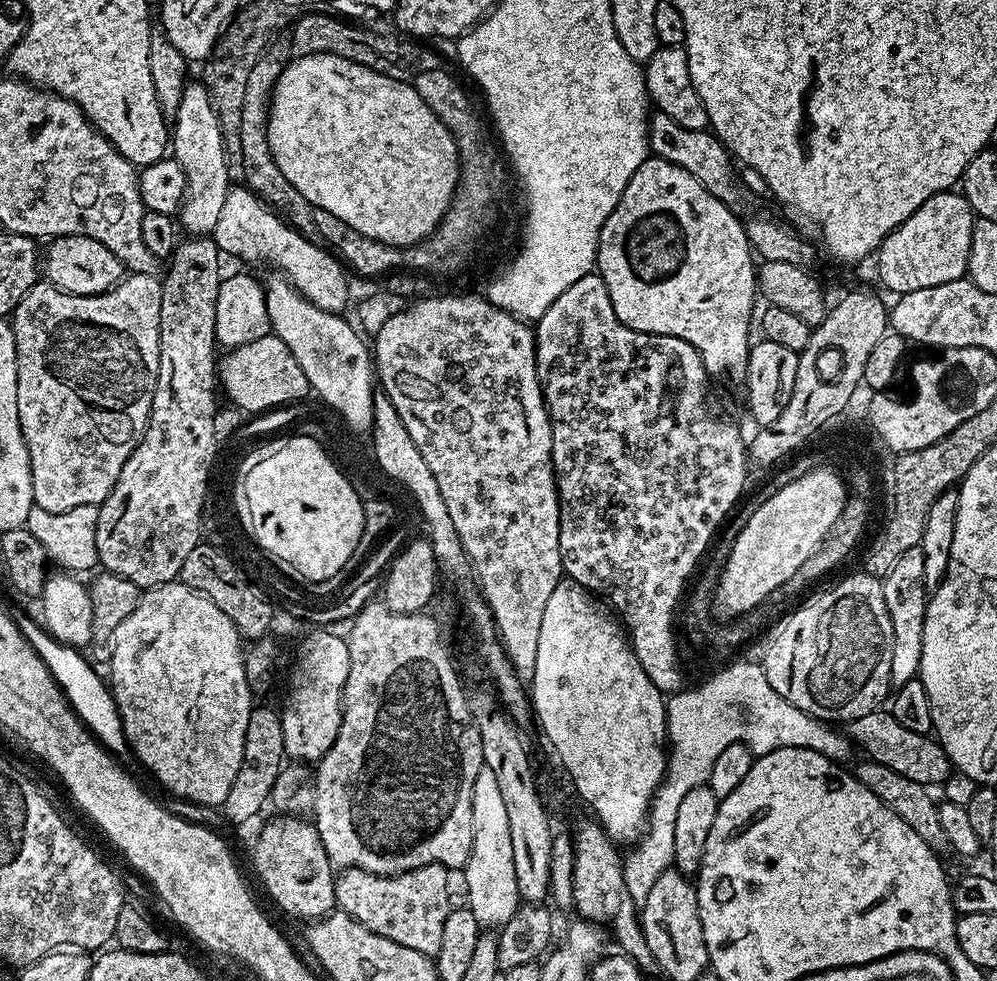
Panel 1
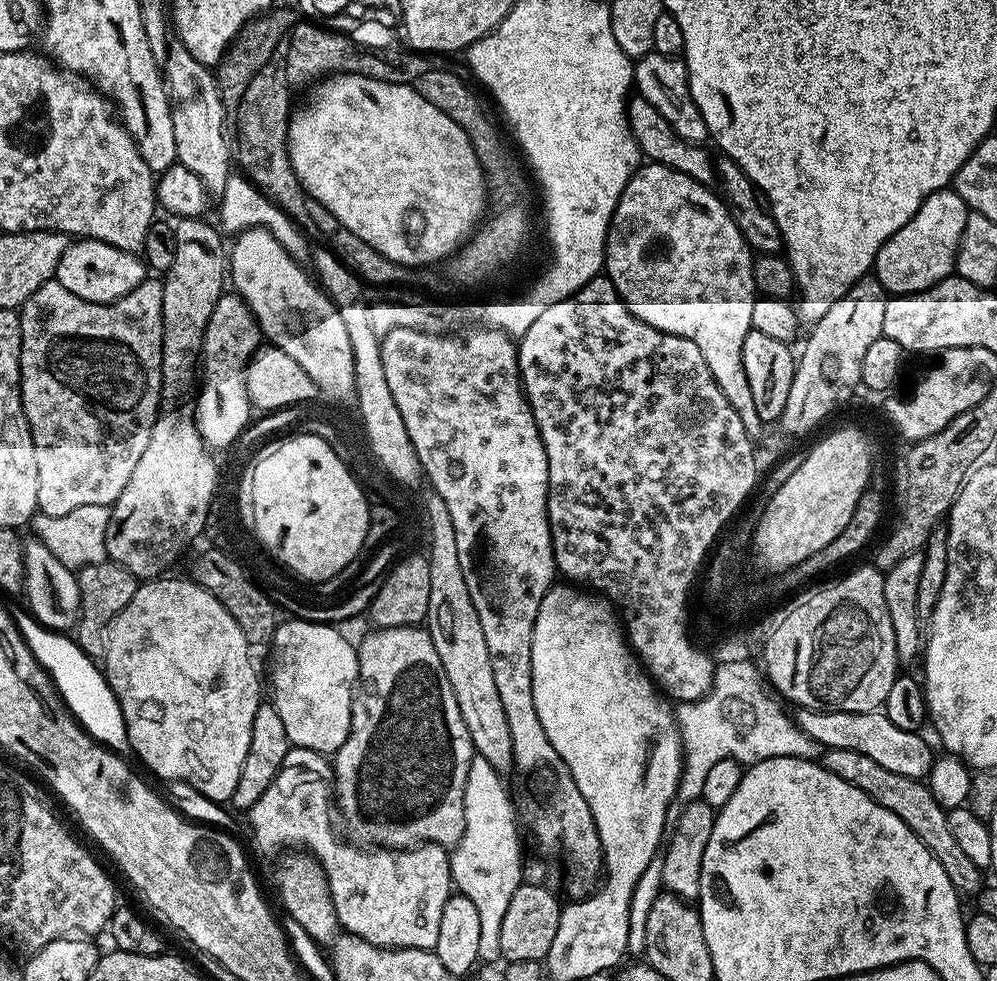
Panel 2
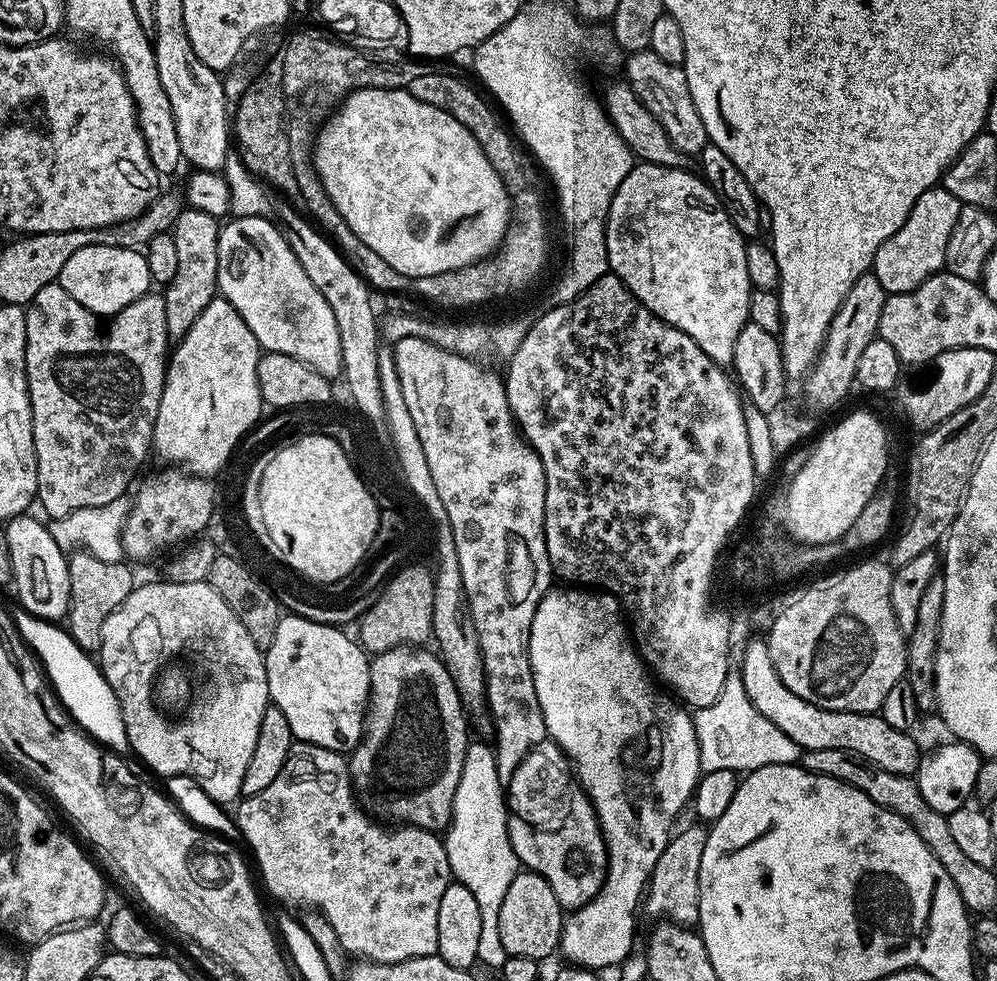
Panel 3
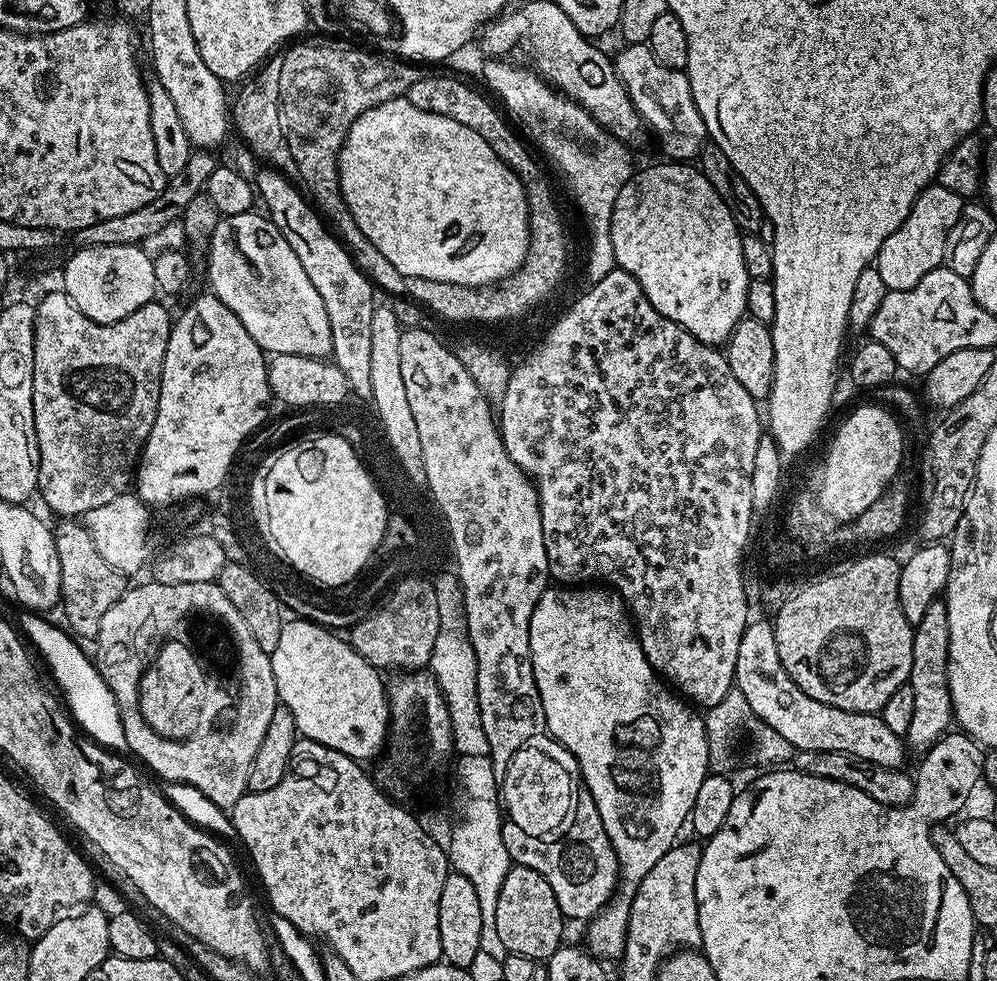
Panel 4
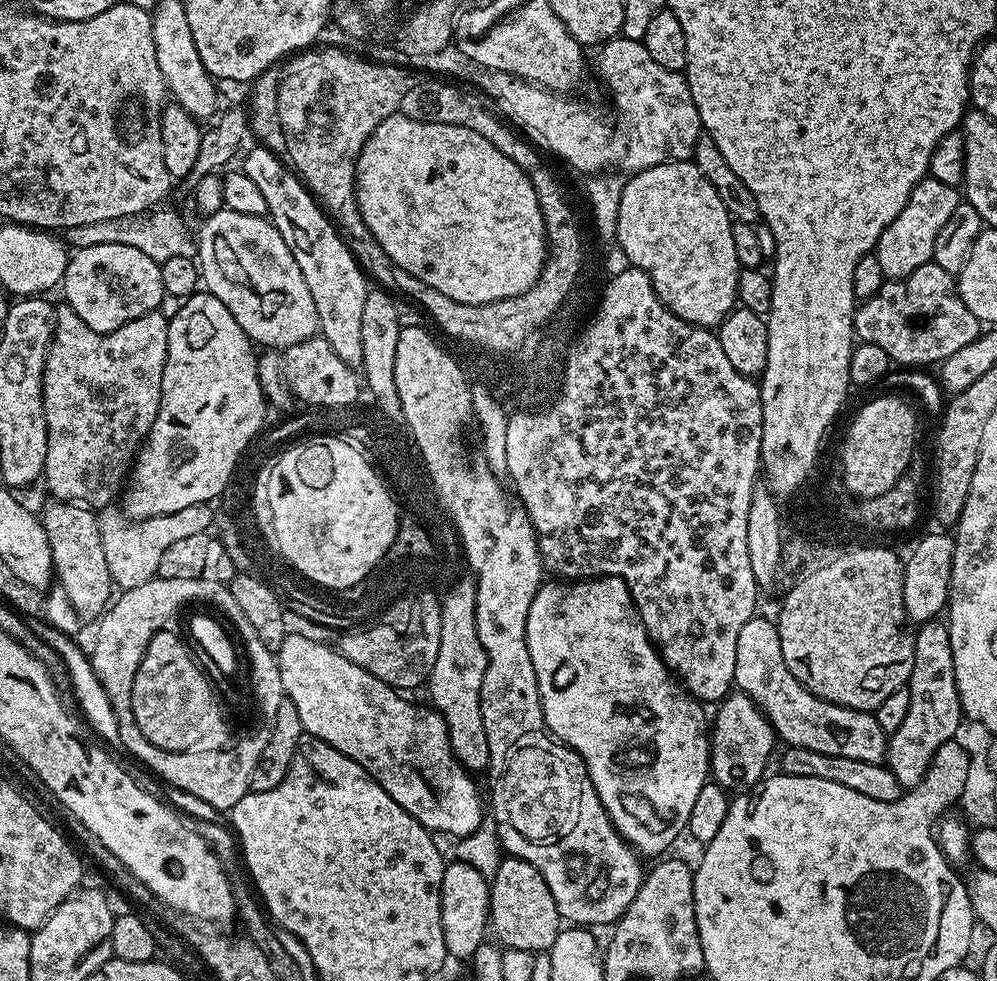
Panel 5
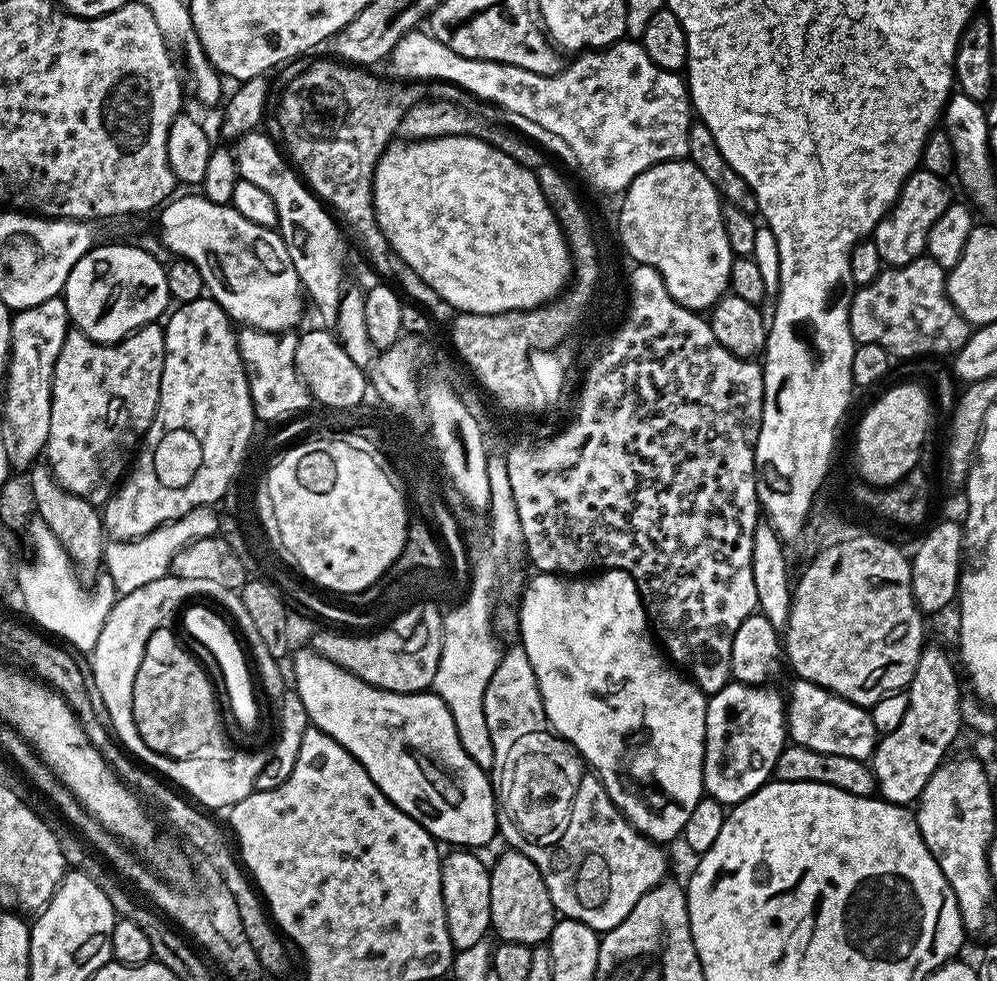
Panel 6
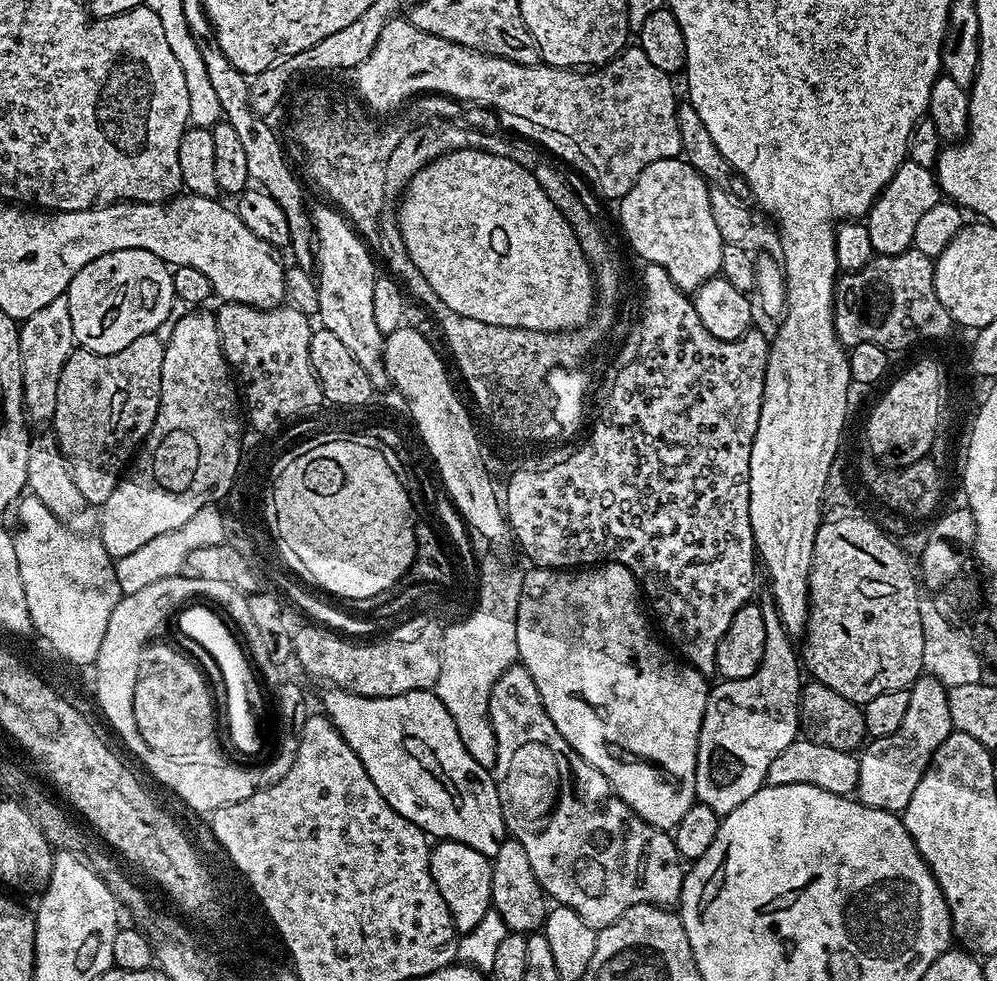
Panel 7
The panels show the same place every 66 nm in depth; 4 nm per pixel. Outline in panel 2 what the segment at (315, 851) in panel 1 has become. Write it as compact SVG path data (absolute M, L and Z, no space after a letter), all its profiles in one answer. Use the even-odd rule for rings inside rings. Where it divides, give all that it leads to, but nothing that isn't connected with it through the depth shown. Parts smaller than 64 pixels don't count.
M304 850L289 851L280 858L280 865L276 868L276 888L280 891L280 900L284 903L286 916L298 922L316 944L331 946L342 929L340 919L334 910L324 868L317 862L315 856Z

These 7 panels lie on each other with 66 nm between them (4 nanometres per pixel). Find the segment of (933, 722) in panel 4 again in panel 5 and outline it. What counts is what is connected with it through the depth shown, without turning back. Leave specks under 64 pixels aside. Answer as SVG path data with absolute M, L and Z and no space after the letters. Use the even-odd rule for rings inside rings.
M943 619L927 620L914 632L914 666L906 687L910 690L910 710L902 726L888 736L886 767L898 778L901 789L918 786L932 764L938 746L953 739L962 719L958 686L954 678L954 654L950 650L948 625Z

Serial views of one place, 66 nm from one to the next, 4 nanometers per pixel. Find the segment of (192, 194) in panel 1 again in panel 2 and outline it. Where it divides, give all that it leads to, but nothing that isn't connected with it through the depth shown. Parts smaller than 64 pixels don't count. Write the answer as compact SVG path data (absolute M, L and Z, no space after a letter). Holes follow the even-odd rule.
M172 42L168 45L168 56L162 61L162 75L168 98L172 101L176 159L182 166L186 166L186 170L194 170L194 174L202 178L206 190L213 197L219 198L226 186L230 168L228 140L224 137L226 121L223 102L213 69L198 62L198 58L194 58L194 54L190 54L184 44Z

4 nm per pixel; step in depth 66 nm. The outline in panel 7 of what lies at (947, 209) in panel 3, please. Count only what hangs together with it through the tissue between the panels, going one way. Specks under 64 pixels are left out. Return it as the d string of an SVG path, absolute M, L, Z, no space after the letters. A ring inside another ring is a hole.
M905 159L904 163L898 166L894 178L890 178L888 185L881 190L880 196L867 214L866 223L873 253L877 256L893 256L907 252L914 242L914 229L917 228L918 221L935 204L941 203L941 200L942 193L935 171Z

